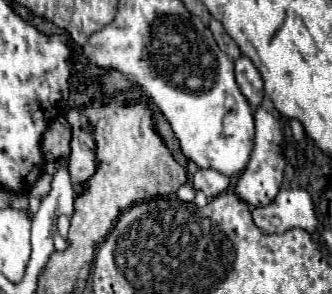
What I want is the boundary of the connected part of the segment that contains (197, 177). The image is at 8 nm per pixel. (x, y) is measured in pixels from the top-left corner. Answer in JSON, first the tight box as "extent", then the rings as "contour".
{"extent":[193,170,231,200],"contour":[[[197,170],[193,174],[193,186],[195,186],[195,190],[203,190],[205,196],[211,200],[211,198],[219,196],[221,192],[229,190],[231,178],[217,170]]]}

